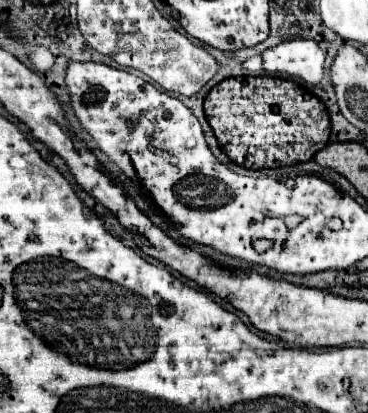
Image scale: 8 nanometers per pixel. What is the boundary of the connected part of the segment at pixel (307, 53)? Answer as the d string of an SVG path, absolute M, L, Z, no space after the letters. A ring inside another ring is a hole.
M288 40L262 54L268 74L288 74L318 86L324 76L324 52L312 40Z

